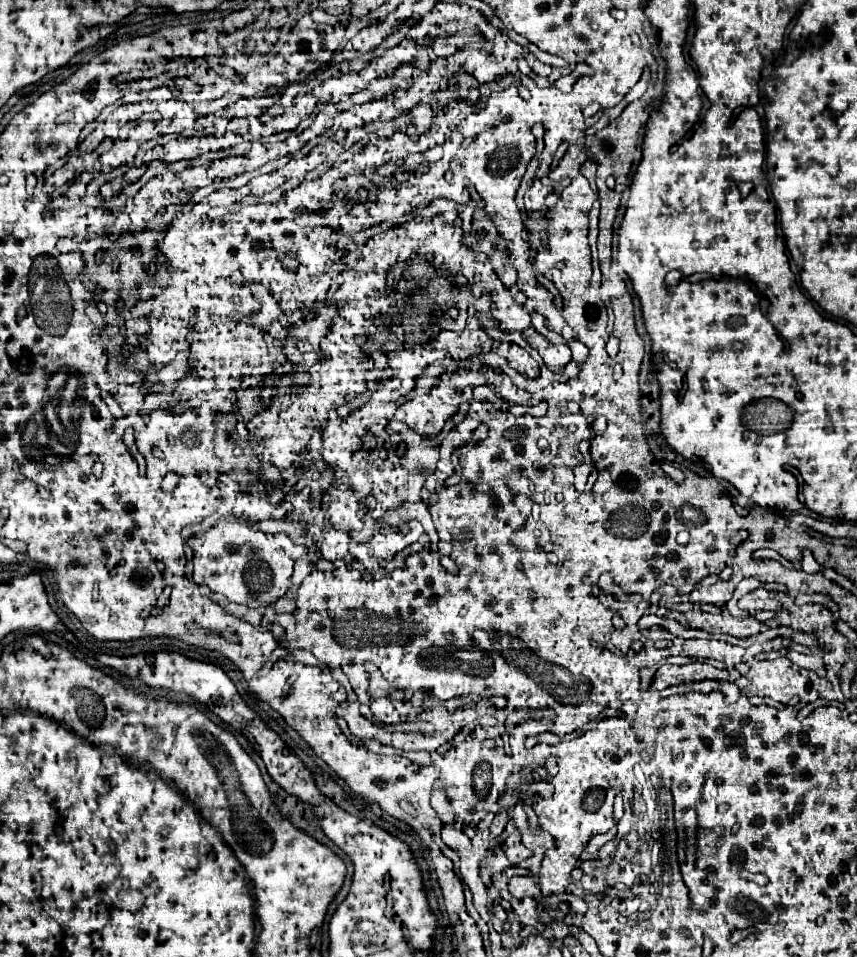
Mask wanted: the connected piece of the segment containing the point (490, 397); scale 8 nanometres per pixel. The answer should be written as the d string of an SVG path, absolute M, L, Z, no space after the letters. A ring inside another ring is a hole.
M486 385L477 386L473 389L474 398L480 402L491 403L496 410L501 410L502 400L496 395L491 387Z

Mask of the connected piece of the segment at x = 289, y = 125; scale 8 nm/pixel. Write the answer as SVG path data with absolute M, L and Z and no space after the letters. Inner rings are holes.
M294 111L285 112L282 115L277 115L278 119L271 119L268 127L262 127L261 136L270 136L283 131L293 131L297 128L302 119L299 119Z

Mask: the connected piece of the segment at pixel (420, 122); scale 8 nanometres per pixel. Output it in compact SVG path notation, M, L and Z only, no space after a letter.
M418 104L413 108L415 126L419 136L430 128L433 118L435 118L437 114L438 113L433 114L431 106L427 106L427 104Z

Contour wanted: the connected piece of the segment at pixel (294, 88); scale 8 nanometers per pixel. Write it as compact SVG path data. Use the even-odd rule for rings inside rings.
M295 82L293 84L290 84L284 94L283 94L283 98L284 98L284 108L289 108L291 107L295 101L295 97L300 94L300 93L305 93L304 89L303 89L303 85L300 82Z

